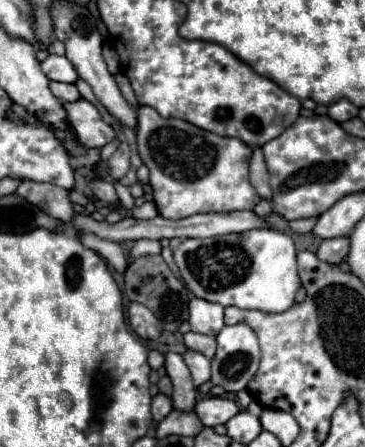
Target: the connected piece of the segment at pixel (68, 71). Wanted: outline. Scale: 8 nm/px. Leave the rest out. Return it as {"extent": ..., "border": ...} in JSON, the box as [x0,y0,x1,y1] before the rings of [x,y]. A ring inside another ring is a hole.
{"extent":[40,55,78,83],"border":[[[48,55],[40,67],[44,69],[44,75],[50,81],[62,81],[62,83],[74,83],[78,79],[76,69],[72,67],[72,63],[66,57],[58,57],[58,55]]]}

